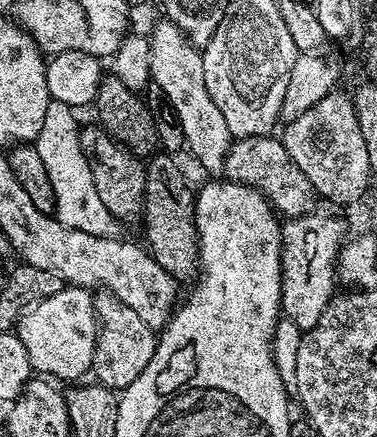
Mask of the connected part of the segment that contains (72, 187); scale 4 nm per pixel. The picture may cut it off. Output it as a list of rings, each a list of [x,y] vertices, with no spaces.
[[[51,101],[45,116],[45,124],[33,145],[41,152],[41,161],[49,171],[49,180],[53,183],[55,193],[54,217],[71,230],[89,232],[98,238],[105,238],[116,233],[117,220],[101,204],[101,196],[97,196],[97,188],[93,184],[93,172],[89,172],[89,164],[81,152],[79,131],[81,122],[75,119],[76,111],[64,103]]]

